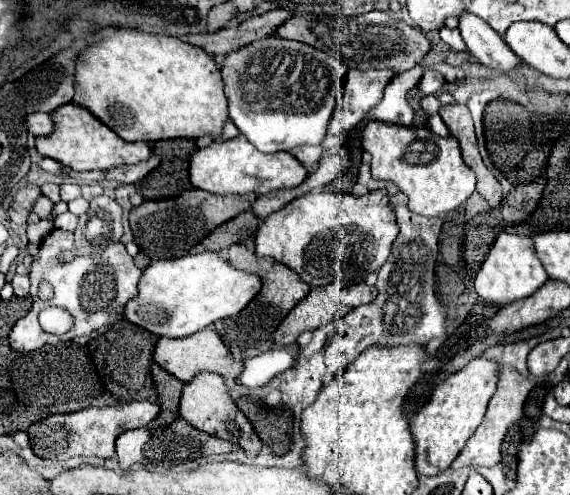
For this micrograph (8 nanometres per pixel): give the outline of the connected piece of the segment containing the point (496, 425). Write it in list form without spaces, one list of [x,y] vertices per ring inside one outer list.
[[[508,365],[500,367],[500,371],[498,371],[498,391],[492,395],[488,411],[486,411],[480,427],[468,439],[466,447],[456,457],[456,461],[452,463],[450,469],[478,467],[478,465],[496,465],[496,463],[500,463],[500,445],[502,445],[502,439],[504,439],[508,427],[512,423],[516,423],[516,421],[522,419],[522,415],[524,415],[524,403],[526,403],[526,397],[528,397],[528,393],[530,393],[532,387],[534,387],[534,381],[530,381],[526,375],[518,373],[514,367],[508,367]]]

